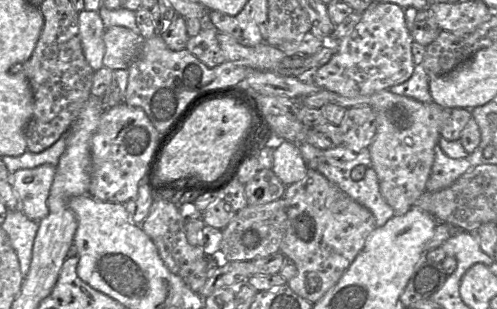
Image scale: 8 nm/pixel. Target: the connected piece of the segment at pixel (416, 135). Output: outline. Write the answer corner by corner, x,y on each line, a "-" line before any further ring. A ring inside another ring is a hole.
381,90
370,95
358,97
345,97
336,94
334,103
347,108
355,106
369,106
377,115
377,130
370,150
372,168
379,180
379,186
385,201
393,208
395,215
404,215
413,206
416,200
426,191
435,158
435,146
441,137
440,130
448,119
453,108
444,108
432,103
422,103
410,97
398,95
390,90

